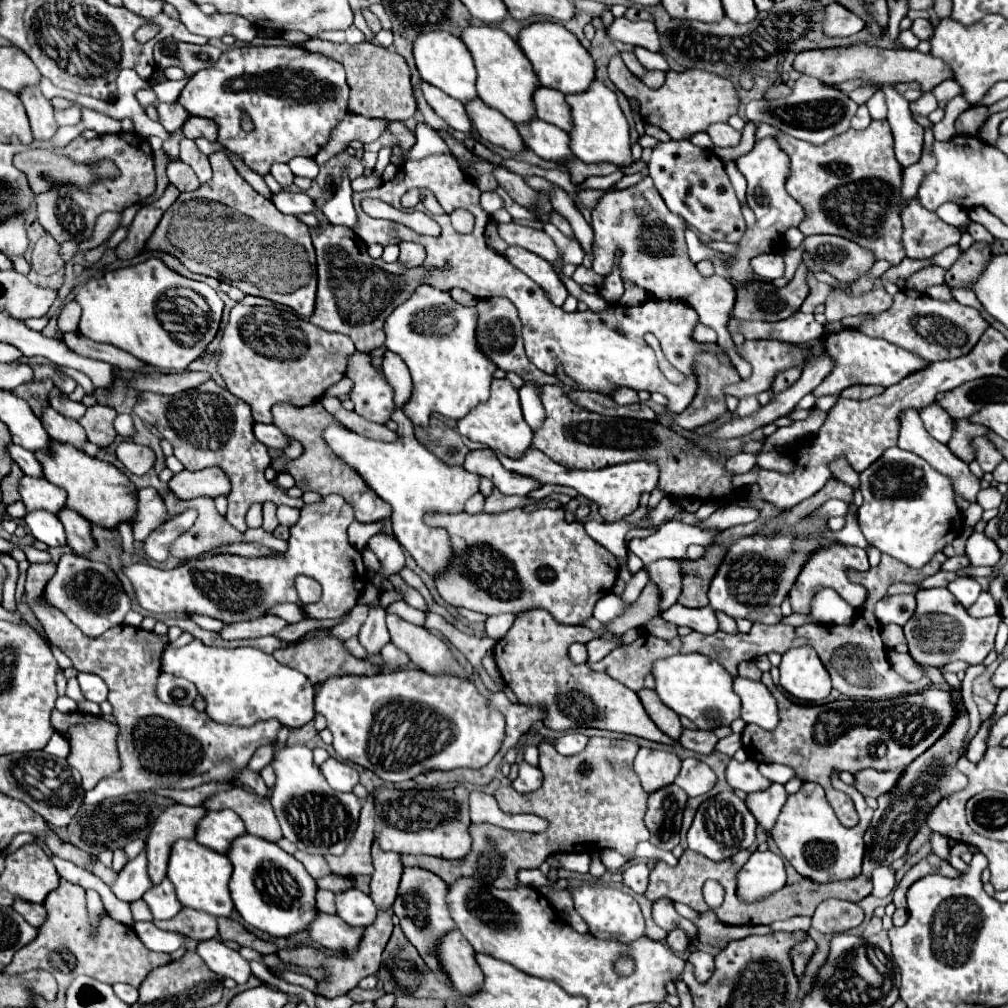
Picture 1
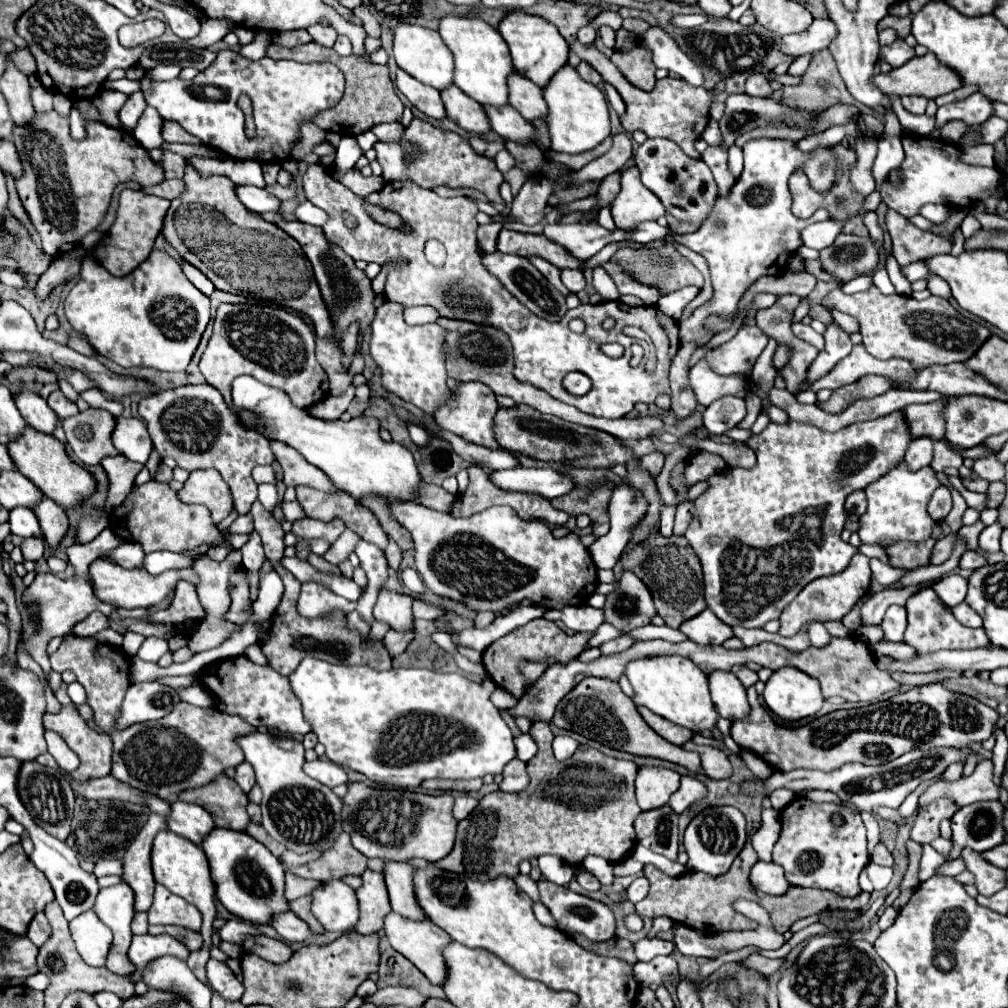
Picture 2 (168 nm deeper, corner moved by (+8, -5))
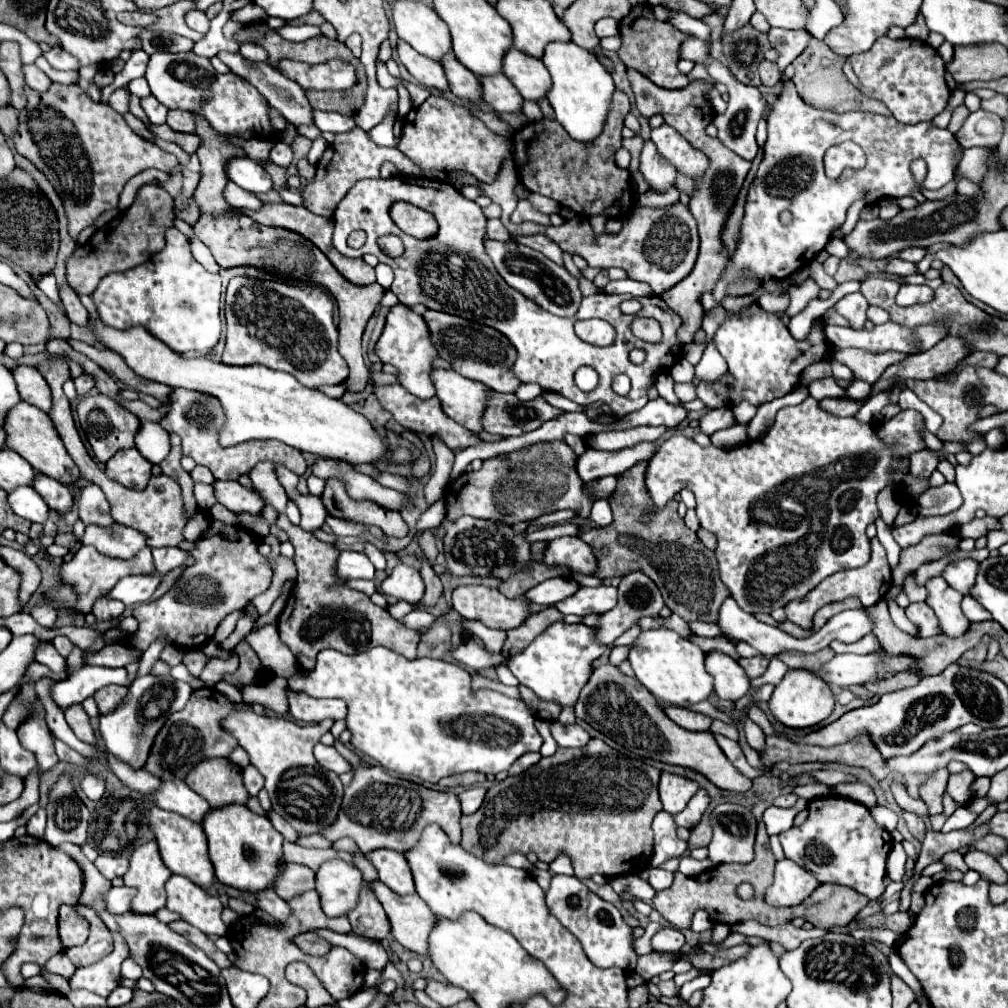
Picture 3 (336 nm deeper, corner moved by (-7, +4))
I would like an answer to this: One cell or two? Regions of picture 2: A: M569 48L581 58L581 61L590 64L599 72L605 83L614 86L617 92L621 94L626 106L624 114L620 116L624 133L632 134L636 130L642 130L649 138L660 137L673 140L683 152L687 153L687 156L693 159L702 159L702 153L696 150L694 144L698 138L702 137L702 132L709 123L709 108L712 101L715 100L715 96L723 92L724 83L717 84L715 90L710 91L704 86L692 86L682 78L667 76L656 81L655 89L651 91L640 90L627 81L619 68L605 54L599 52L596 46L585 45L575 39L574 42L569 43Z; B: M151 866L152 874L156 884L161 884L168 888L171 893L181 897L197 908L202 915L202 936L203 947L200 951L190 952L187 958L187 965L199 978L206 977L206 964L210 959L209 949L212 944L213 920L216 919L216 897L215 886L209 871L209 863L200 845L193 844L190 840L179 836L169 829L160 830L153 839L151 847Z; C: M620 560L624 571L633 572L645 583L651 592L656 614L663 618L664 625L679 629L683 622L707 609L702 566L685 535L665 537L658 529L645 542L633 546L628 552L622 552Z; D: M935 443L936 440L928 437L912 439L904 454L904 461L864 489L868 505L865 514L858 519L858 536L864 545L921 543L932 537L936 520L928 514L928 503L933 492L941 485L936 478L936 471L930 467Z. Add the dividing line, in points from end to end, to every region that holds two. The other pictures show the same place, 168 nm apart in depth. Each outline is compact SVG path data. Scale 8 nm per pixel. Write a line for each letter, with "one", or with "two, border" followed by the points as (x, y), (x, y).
A: one
B: one
C: one
D: two, border (904, 460), (904, 464), (912, 470), (925, 466), (929, 467)

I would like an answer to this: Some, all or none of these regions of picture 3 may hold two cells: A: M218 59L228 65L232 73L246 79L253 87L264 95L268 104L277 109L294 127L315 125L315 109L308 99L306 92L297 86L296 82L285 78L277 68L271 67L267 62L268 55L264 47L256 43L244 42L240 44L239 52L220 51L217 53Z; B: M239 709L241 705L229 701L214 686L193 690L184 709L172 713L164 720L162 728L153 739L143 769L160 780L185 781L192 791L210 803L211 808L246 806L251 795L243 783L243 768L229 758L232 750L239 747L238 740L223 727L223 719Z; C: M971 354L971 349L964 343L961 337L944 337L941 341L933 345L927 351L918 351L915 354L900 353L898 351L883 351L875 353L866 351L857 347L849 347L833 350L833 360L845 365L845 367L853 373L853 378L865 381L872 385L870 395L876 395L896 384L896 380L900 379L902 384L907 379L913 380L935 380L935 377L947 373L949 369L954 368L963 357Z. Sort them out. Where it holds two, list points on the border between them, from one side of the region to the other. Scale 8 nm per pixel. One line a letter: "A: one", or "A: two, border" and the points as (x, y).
A: two, border (239, 52), (250, 61), (266, 62)
B: two, border (228, 758), (214, 757), (201, 761), (187, 773), (185, 780)
C: two, border (908, 357), (892, 363), (872, 385)

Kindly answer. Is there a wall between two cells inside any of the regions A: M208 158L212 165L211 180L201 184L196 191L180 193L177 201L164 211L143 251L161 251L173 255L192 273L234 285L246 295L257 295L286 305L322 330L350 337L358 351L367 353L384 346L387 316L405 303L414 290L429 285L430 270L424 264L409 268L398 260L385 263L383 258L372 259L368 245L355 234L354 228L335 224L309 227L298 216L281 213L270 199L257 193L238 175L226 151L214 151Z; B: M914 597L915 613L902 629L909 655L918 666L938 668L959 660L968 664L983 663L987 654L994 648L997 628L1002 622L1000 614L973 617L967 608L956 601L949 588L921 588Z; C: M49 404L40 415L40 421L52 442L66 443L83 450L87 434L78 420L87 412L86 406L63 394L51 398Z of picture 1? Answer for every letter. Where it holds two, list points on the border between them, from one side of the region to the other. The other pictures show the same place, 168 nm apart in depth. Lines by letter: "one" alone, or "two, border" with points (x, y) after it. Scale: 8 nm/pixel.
A: two, border (312, 228), (311, 243), (315, 251), (317, 288), (315, 290), (313, 310), (307, 319)
B: one
C: two, border (49, 406), (61, 414), (77, 420)

